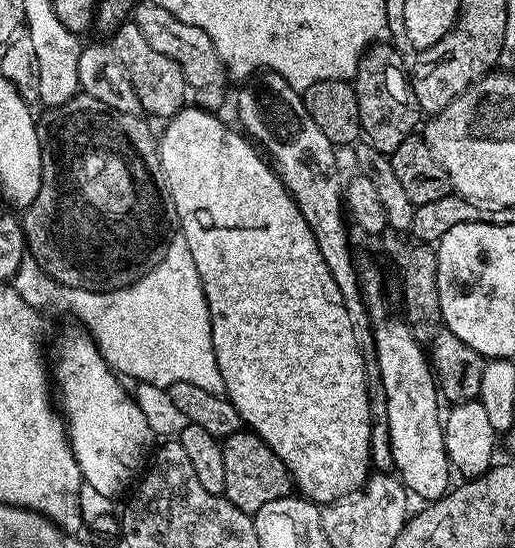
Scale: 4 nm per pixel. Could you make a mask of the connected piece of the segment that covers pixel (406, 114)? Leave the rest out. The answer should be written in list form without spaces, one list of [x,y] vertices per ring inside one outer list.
[[[380,41],[367,48],[359,62],[359,72],[354,77],[353,86],[359,106],[362,134],[369,140],[373,149],[390,157],[397,145],[416,134],[421,117],[419,103],[415,99],[408,74],[403,69],[403,58],[390,42]]]

